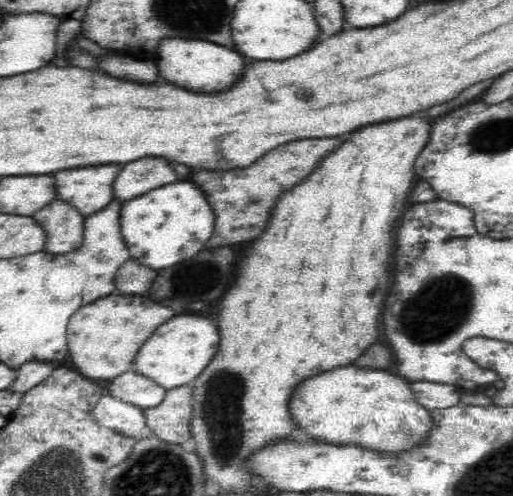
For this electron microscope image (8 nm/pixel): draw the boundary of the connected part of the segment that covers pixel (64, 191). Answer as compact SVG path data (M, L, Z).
M118 164L88 166L56 172L58 194L64 202L76 207L82 215L89 217L112 202L116 176L120 175Z

